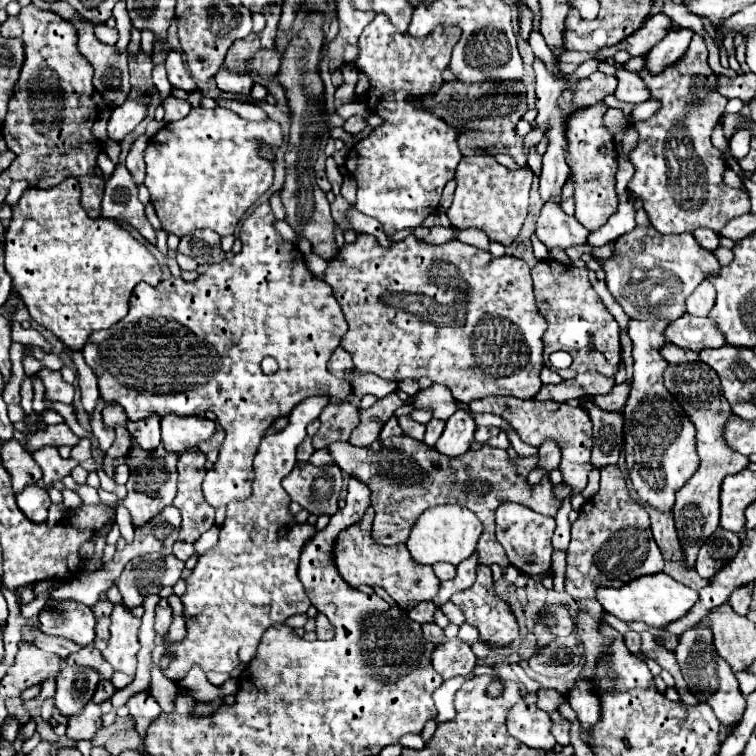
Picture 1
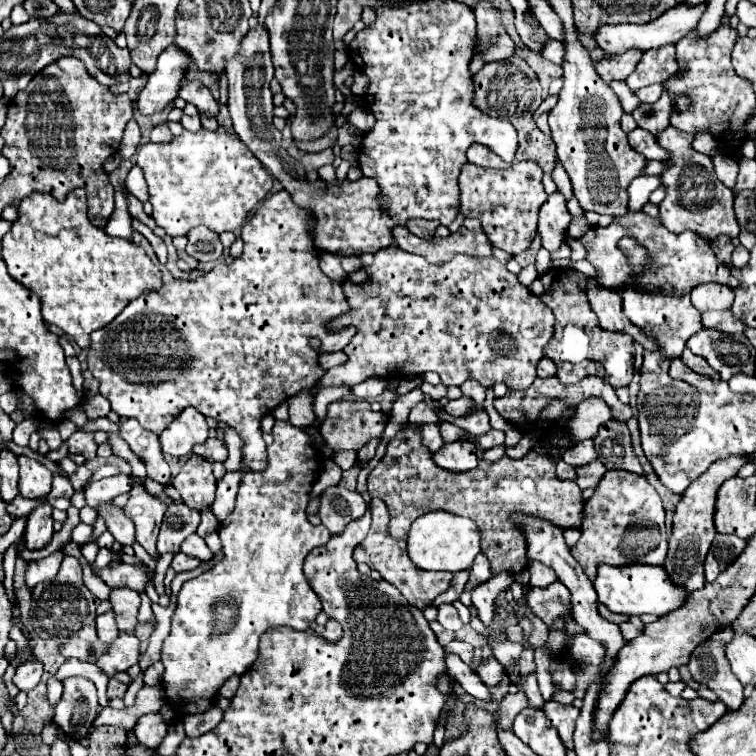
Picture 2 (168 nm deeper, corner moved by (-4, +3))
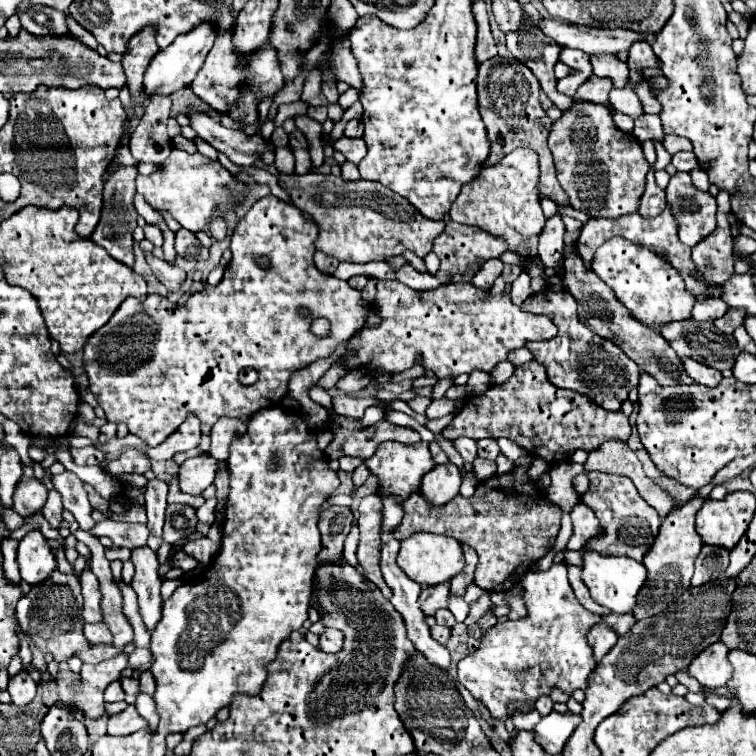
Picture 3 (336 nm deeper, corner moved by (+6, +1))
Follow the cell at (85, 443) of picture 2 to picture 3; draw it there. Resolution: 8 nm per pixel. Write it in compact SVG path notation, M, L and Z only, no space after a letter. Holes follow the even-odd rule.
M92 445L84 449L70 449L70 453L78 465L102 465L102 461L106 459L106 455Z

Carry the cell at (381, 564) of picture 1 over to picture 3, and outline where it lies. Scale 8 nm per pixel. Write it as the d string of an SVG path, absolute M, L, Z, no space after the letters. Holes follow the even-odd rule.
M368 495L362 499L358 517L360 529L360 545L358 545L358 563L362 567L362 575L374 583L386 599L390 599L390 587L386 587L380 573L380 527L382 527L382 503L378 503L378 495Z

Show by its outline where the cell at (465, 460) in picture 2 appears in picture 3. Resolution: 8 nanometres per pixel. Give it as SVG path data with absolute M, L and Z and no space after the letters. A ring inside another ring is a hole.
M452 463L436 465L434 471L426 473L420 493L430 505L438 507L458 495L460 483L462 483L462 479L460 479L460 471L456 465L452 465Z

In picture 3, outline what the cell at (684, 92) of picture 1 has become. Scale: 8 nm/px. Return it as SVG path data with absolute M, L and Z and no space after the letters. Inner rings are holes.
M676 173L670 179L666 201L678 215L678 235L684 245L694 247L716 229L716 199L710 193L698 191L688 173Z

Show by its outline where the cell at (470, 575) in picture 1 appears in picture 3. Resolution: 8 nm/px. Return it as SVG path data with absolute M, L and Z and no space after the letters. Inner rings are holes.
M444 583L442 587L426 587L426 589L422 589L422 595L420 595L422 611L426 615L434 615L438 609L446 609L448 607L448 595L450 595L448 583Z

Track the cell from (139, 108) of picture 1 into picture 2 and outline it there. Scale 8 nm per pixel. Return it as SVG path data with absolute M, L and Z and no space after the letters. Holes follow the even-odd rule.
M168 47L160 57L156 69L150 73L146 87L140 91L136 109L140 115L154 115L176 99L176 89L188 67L186 53L178 47Z

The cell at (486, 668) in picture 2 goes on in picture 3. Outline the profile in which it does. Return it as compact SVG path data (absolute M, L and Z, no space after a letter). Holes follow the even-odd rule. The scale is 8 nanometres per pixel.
M552 565L548 571L526 573L522 577L524 601L528 615L518 621L500 621L484 633L480 649L466 655L458 663L458 681L480 701L492 715L506 723L516 711L530 713L542 695L562 689L572 695L576 689L588 687L588 677L596 669L596 659L586 635L602 617L584 609L566 577L566 565ZM508 703L516 703L514 709Z

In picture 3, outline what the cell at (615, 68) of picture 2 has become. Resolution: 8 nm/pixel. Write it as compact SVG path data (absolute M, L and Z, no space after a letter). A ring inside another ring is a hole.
M592 77L590 81L586 81L574 95L574 101L588 101L588 103L598 103L598 105L610 105L608 93L612 89L612 81L610 79L600 79L600 77Z

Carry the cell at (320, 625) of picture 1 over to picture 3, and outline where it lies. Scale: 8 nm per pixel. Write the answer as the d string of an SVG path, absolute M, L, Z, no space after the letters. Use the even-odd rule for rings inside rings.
M326 629L320 635L320 649L324 653L338 653L342 649L342 645L344 645L344 635L338 629Z

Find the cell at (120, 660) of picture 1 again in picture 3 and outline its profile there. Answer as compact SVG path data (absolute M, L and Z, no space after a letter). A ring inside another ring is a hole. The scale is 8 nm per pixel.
M122 653L114 659L102 661L98 665L82 665L80 669L80 689L76 689L74 701L70 705L72 711L78 711L90 719L100 719L106 715L104 689L120 679L122 669L128 665L128 657Z

